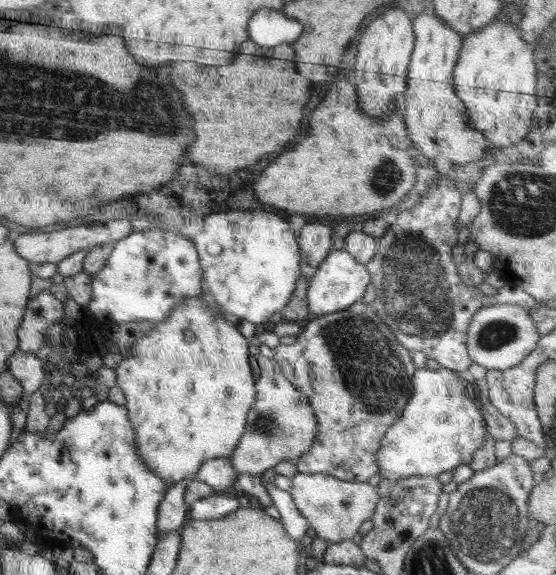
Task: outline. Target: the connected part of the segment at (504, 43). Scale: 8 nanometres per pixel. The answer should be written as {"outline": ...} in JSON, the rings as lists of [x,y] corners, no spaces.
{"outline":[[[517,16],[508,22],[501,22],[497,18],[483,27],[483,29],[463,37],[463,46],[454,68],[454,89],[456,95],[464,102],[468,118],[473,129],[483,133],[491,142],[491,148],[502,147],[509,151],[516,149],[517,144],[525,139],[525,132],[529,134],[533,112],[537,106],[535,96],[535,64],[533,64],[533,50],[529,48],[519,36]]]}

